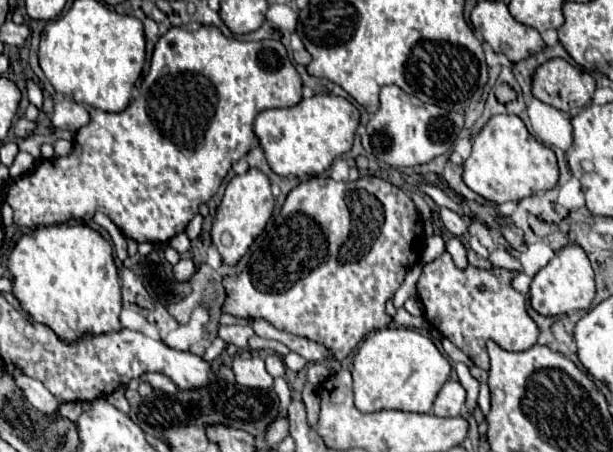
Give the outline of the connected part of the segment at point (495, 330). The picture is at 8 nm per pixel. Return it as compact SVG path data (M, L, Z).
M445 251L435 261L423 265L417 281L417 295L423 301L425 319L431 327L443 333L455 347L467 353L477 367L490 369L486 350L487 339L493 339L505 351L525 351L537 343L539 327L527 313L525 297L511 287L511 279L519 271L509 269L479 269L467 265L459 269Z

